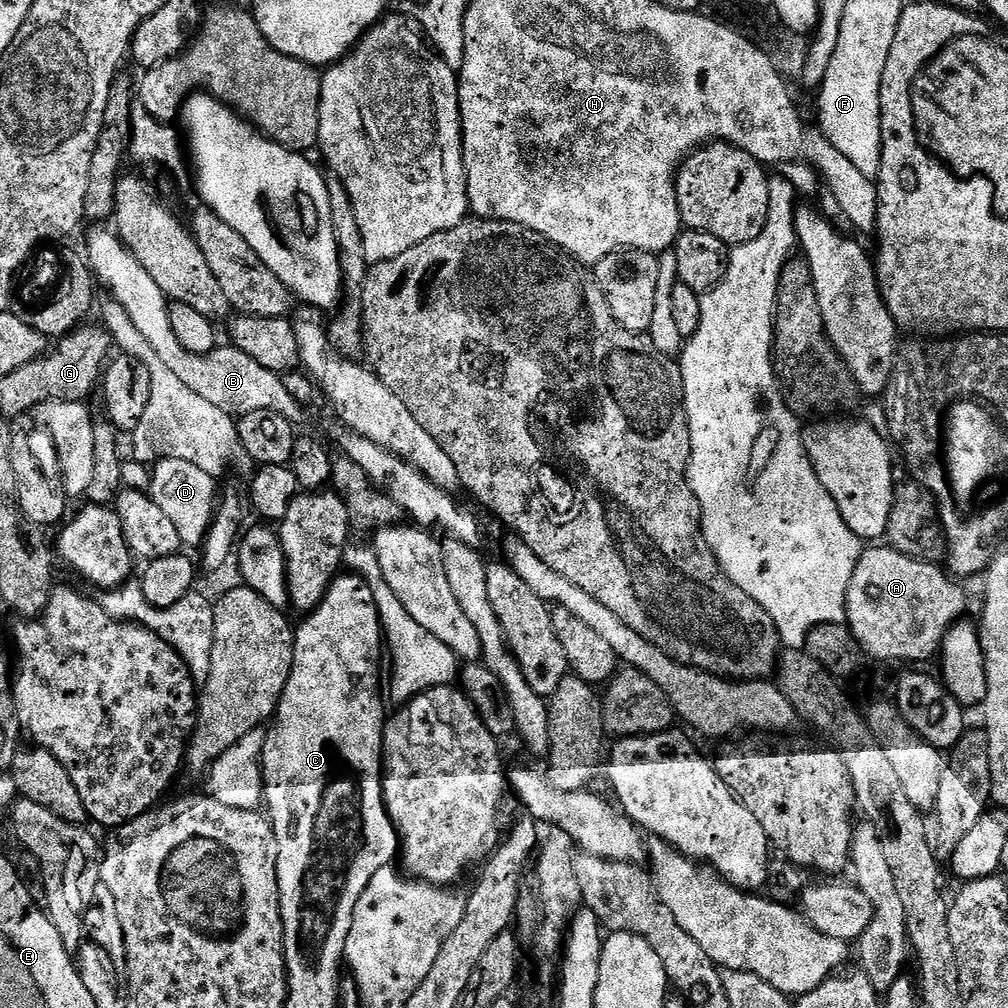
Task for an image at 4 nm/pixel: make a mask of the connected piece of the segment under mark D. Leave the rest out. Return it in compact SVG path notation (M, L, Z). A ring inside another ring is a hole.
M159 459L155 462L151 473L151 498L162 506L162 510L168 515L170 522L174 522L174 526L178 526L181 545L203 545L213 517L216 515L218 480L188 461Z

